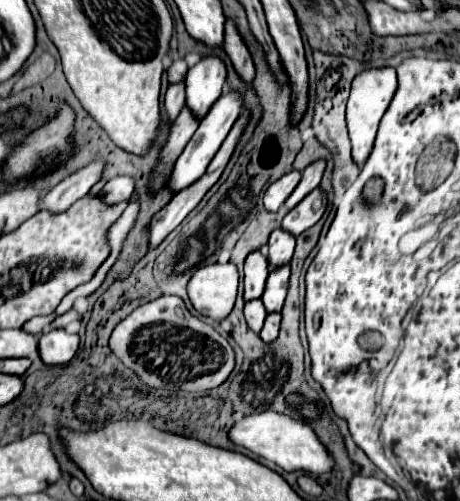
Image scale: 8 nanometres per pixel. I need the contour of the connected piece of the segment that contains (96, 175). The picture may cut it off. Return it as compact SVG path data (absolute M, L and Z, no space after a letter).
M93 161L91 165L79 169L65 181L61 181L53 191L41 197L41 209L51 211L51 215L59 215L59 211L67 211L77 199L89 193L89 189L101 179L103 161Z

